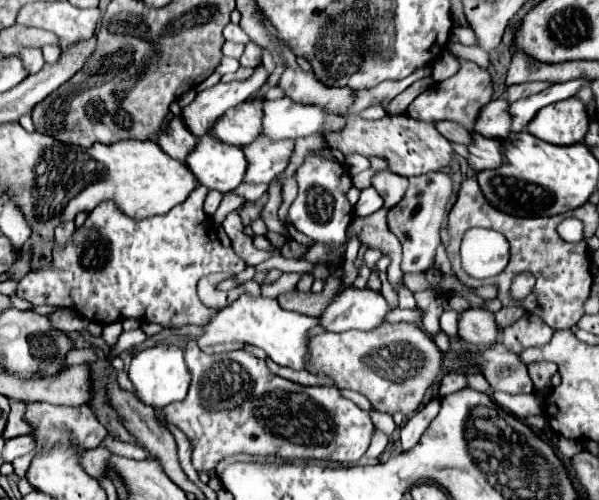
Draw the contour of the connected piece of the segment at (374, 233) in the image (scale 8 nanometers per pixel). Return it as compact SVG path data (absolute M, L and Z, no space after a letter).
M379 209L377 213L363 219L355 217L347 229L347 241L351 237L357 237L365 247L379 249L383 255L391 259L387 269L387 279L391 287L397 291L397 287L403 283L401 245L399 245L399 239L387 227L387 209Z

